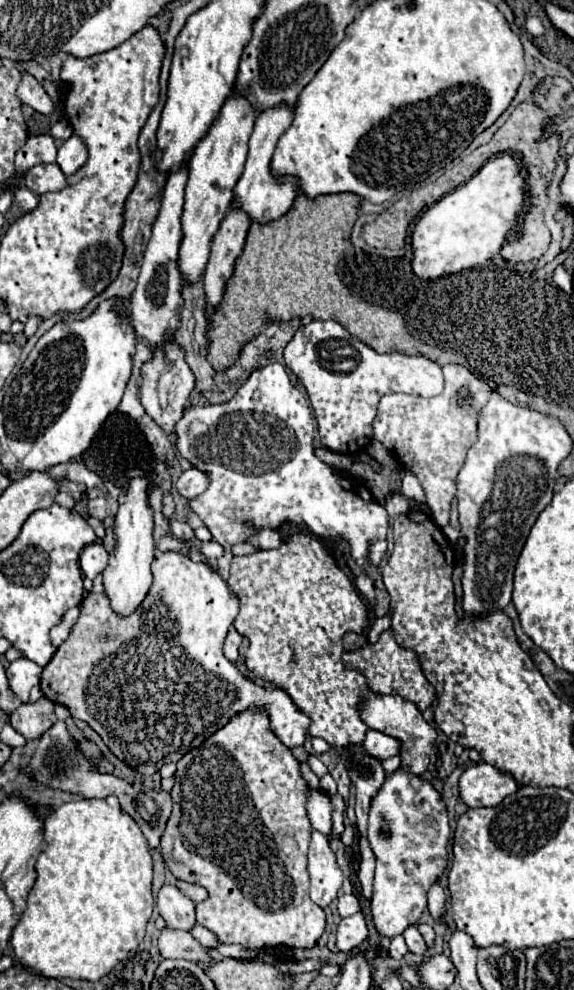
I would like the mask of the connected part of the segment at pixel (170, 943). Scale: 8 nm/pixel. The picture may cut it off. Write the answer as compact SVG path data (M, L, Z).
M163 928L159 936L159 952L163 958L183 958L193 962L209 962L205 948L185 930Z

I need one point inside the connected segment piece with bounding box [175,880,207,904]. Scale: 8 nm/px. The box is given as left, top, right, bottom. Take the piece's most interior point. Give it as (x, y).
(196, 893)

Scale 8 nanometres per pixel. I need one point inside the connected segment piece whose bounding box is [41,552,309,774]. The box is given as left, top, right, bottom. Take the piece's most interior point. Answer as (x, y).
(154, 685)

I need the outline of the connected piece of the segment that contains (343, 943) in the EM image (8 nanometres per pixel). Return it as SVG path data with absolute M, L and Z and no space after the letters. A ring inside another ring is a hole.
M363 912L347 916L339 922L337 930L337 950L347 952L367 940L367 922Z

